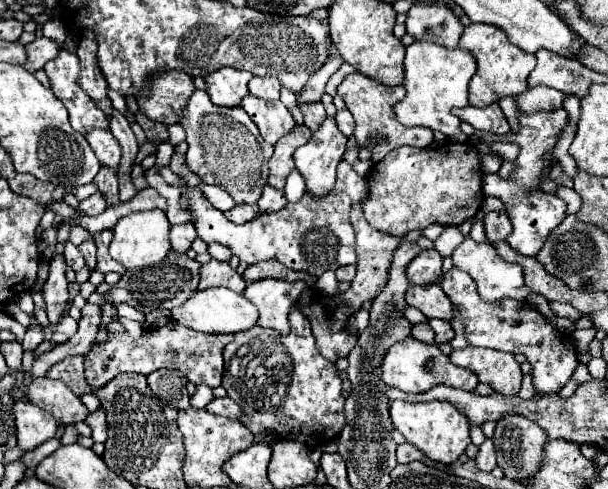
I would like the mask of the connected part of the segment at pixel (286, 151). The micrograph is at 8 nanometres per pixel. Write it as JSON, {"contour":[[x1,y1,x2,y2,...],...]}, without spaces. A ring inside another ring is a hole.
{"contour":[[295,126,295,130,287,136,283,136,283,140,279,140,275,144,275,154,269,160,269,186,283,190,285,188,285,180,291,174,293,166,293,152,307,144,311,138,311,130,307,126]]}

